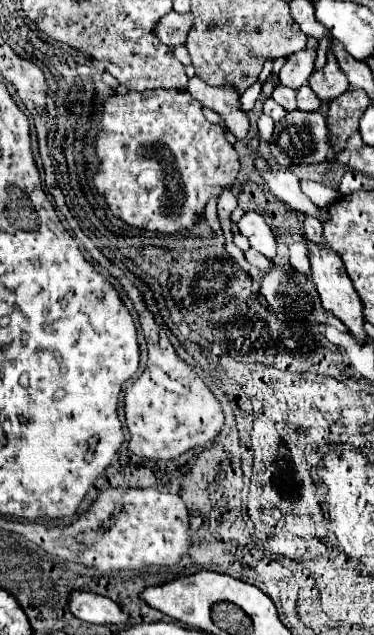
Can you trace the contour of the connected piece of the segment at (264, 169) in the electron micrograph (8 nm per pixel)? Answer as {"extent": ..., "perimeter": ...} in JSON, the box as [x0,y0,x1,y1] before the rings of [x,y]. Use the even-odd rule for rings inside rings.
{"extent":[256,159,326,221],"perimeter":[[[256,159],[256,169],[262,173],[264,177],[264,185],[282,201],[286,201],[292,209],[304,211],[304,213],[316,213],[320,215],[322,221],[326,221],[326,211],[318,209],[306,195],[302,195],[300,185],[298,185],[298,177],[292,171],[272,171],[264,159]]]}

